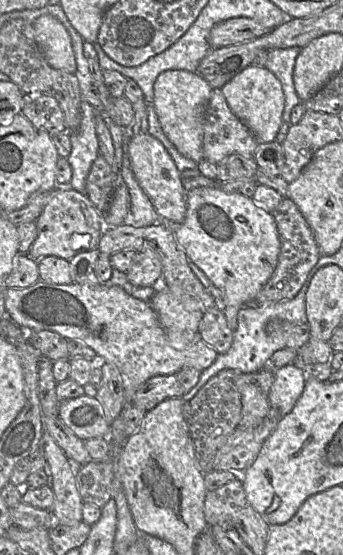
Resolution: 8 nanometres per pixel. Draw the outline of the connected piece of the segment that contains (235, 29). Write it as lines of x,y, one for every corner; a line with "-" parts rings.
236,17
217,23
210,31
209,44
212,49
233,46
262,37
268,32
251,18

